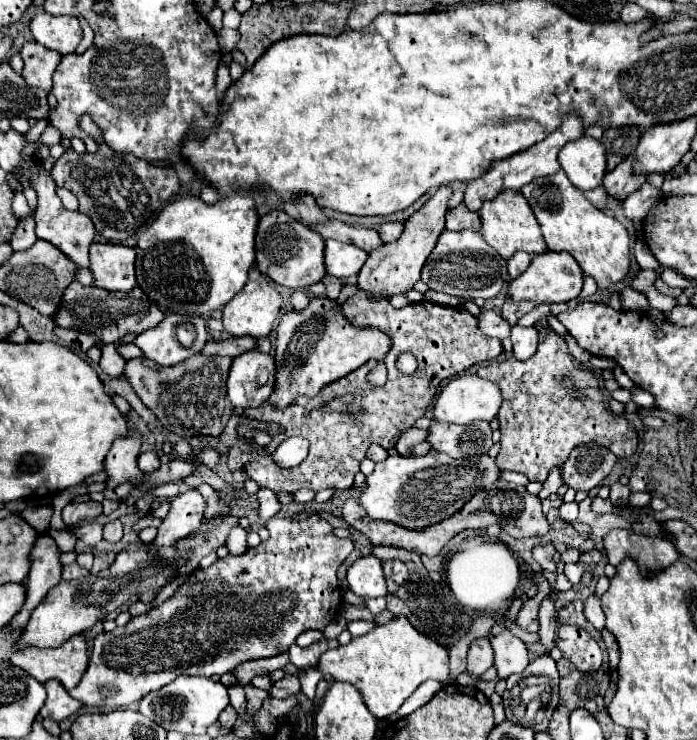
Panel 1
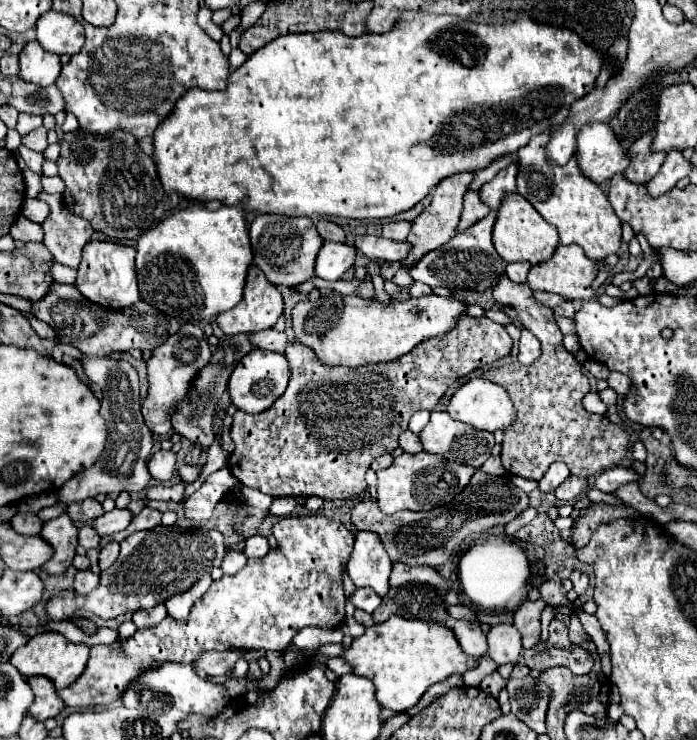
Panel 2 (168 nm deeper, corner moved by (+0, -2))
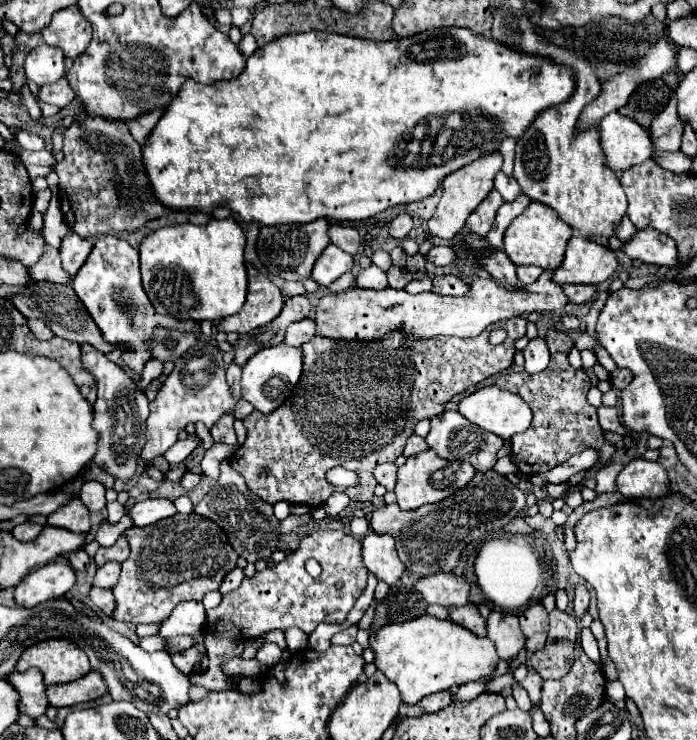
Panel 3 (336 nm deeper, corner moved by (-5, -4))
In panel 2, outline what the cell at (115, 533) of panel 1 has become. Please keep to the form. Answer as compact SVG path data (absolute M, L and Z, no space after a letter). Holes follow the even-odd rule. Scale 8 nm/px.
M117 541L107 543L107 545L101 549L101 555L99 555L99 567L101 567L101 569L111 567L111 565L115 563L117 555L119 555L119 543L117 543Z

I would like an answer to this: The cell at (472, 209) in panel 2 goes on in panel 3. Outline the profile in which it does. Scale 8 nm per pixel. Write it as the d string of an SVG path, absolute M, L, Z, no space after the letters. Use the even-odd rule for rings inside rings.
M494 189L494 191L470 213L470 217L466 219L468 229L470 229L472 233L484 237L484 235L490 231L490 227L492 227L492 223L494 223L494 217L496 217L496 211L498 211L498 207L500 207L502 203L504 203L502 195Z

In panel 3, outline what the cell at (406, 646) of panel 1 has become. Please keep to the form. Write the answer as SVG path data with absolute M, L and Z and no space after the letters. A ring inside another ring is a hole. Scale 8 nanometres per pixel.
M430 615L384 625L370 635L370 645L376 651L376 667L398 685L402 701L408 705L416 705L422 697L438 691L450 691L470 681L490 679L500 661L488 637L472 635L448 619L440 621Z

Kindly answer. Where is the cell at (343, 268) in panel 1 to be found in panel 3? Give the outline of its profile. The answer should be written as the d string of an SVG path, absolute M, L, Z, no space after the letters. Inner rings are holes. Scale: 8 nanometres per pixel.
M330 243L318 257L312 269L312 279L318 285L328 287L332 281L336 281L340 275L344 275L350 269L352 269L352 255Z

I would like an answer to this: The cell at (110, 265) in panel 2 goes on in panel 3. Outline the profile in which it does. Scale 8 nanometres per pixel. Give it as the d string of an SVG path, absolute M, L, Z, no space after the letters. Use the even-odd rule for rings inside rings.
M112 235L98 237L84 267L74 275L72 289L76 291L76 295L88 309L88 313L92 315L94 323L100 327L104 341L108 341L112 345L124 345L122 361L128 365L128 369L134 375L142 375L144 365L152 359L150 343L152 343L152 331L156 327L168 327L168 329L176 329L180 333L192 333L196 337L202 335L200 323L168 319L154 311L148 295L142 289L138 249L132 247L124 239L118 239Z

